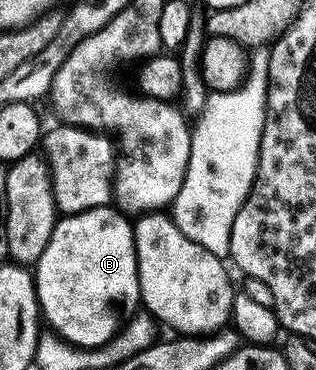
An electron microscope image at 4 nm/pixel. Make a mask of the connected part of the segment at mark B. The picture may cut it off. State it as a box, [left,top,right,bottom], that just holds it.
[34,206,141,347]

